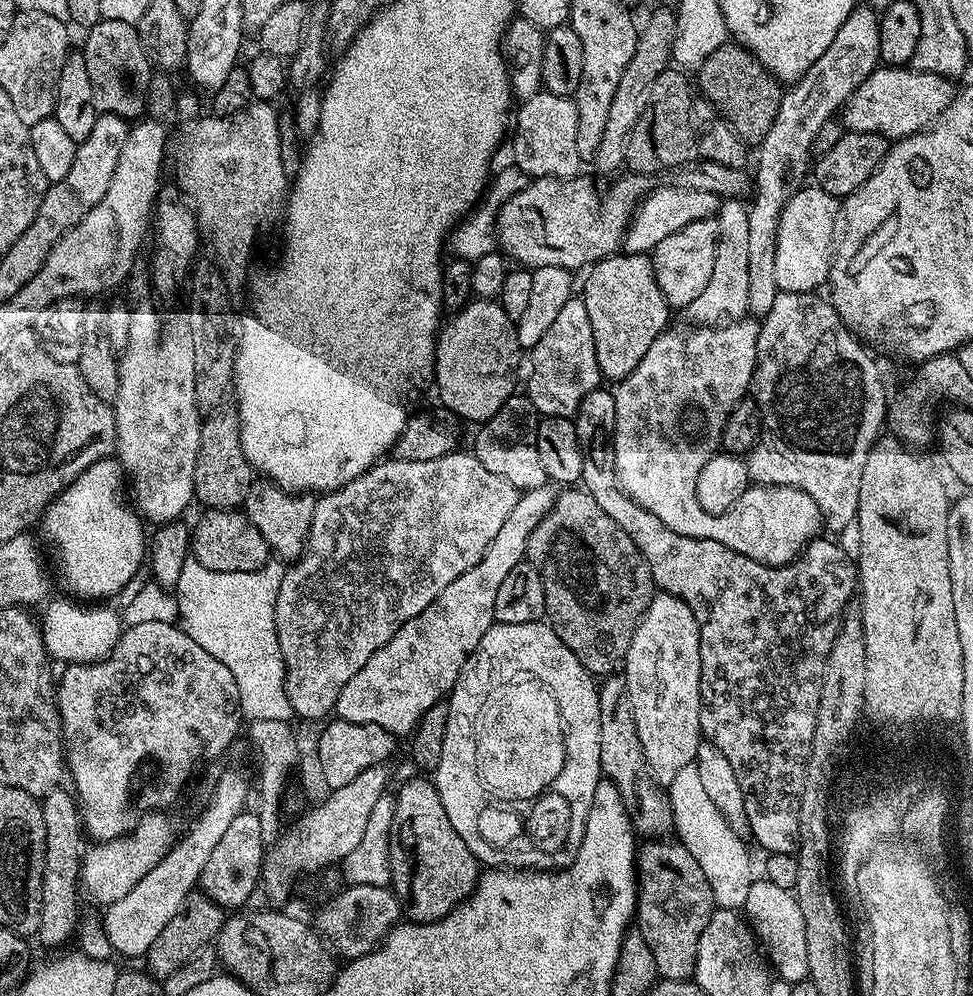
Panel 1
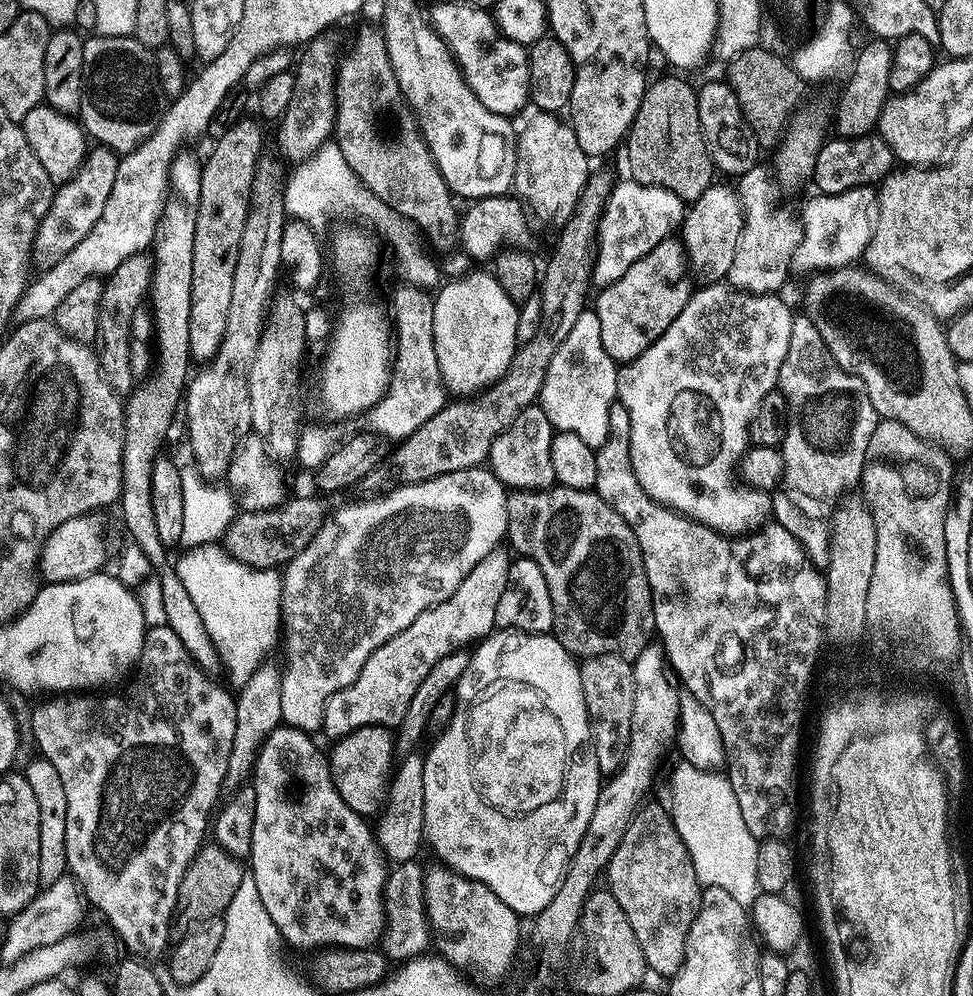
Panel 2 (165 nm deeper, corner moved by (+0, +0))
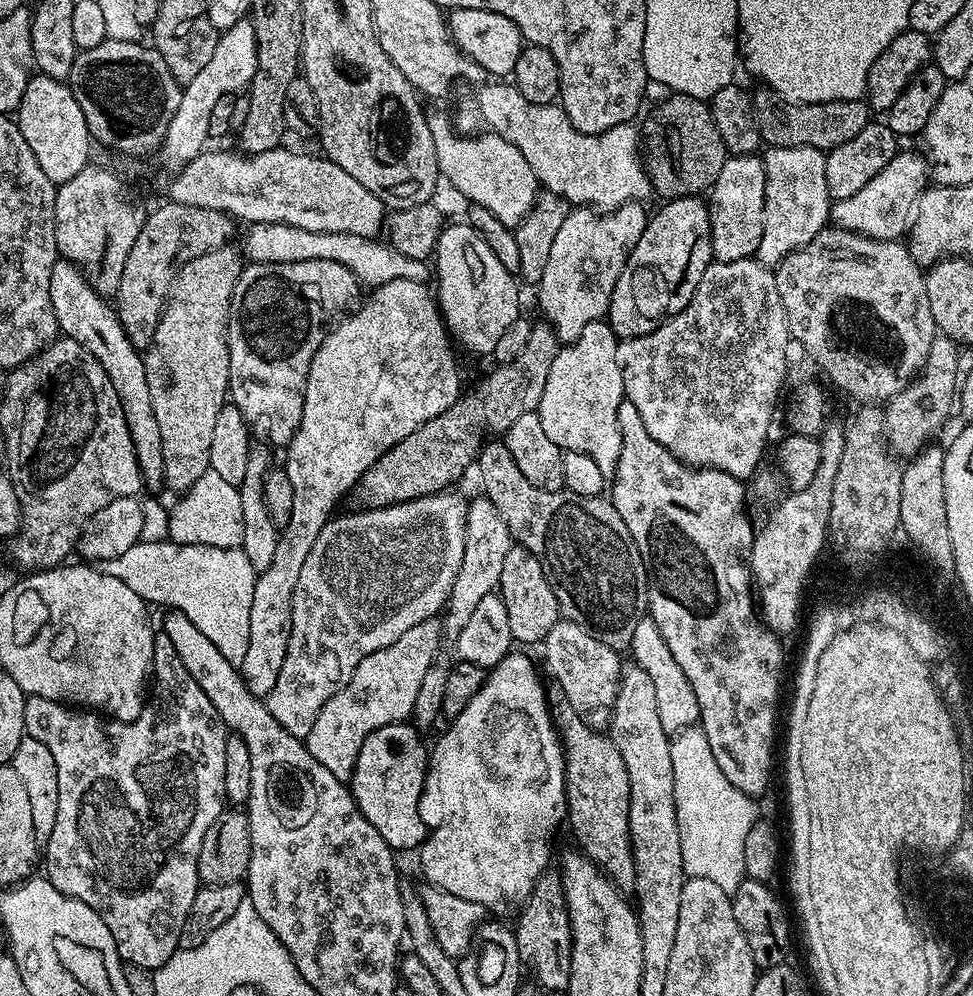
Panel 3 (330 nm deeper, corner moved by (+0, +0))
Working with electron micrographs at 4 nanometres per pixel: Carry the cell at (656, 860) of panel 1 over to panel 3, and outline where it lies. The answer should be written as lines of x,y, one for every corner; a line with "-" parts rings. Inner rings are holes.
552,686
546,692
552,719
564,746
564,779
568,790
567,827
572,827
576,835
579,851
587,856
617,888
632,890
636,887
636,863
632,853
632,835
628,829
628,803
630,802
630,778
626,762
622,762
622,754
616,745
603,731
592,728
570,706
566,694
559,687

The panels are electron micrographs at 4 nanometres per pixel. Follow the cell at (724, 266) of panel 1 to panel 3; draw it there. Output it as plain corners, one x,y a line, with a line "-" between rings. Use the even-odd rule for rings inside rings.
794,146
769,147
767,151
762,156
766,170
766,206
762,242
758,242
755,259
765,266
775,266
791,252
806,247
829,223
830,201
826,190
826,155
821,149

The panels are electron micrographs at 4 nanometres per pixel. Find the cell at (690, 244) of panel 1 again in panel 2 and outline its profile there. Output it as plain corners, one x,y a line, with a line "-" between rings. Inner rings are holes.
713,182
702,194
702,198
691,201
690,207
683,213
682,239
688,251
690,268
704,282
720,282
725,279
734,263
734,250
744,225
744,206
740,193
728,184

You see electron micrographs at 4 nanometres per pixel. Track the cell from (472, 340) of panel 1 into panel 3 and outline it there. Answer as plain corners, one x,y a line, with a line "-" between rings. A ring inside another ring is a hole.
467,222
451,224
441,231
434,253
434,276
440,279
440,285
434,288
438,307
449,333
457,341
460,339
480,356
488,356
494,352
506,328
522,316
517,277
498,262
478,229

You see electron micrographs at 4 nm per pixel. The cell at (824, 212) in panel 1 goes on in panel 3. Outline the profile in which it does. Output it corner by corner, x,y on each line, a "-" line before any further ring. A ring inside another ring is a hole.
897,151
886,170
882,170
882,174
874,174
858,194
850,194
850,198
842,198
831,205
831,223
875,240
900,240
909,231
916,201
929,180
930,169
923,155

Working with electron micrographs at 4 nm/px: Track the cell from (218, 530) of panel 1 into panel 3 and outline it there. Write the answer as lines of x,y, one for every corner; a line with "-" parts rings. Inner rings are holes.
533,323
529,342
513,361
494,367
473,392
465,391
450,410
438,414
438,418
430,418
430,422
418,426
414,434
406,434
402,442
386,450
351,489
350,499
356,503
353,505
360,510
389,508
391,504
451,489
451,484
462,479
464,471
477,463
489,434
503,434
522,414
537,411
542,390
546,390
546,378
550,378
550,366
562,347
552,324
541,323

